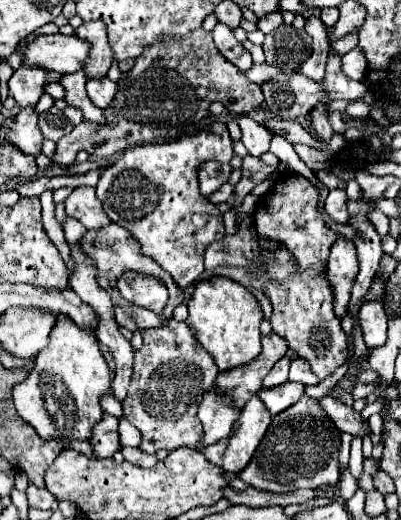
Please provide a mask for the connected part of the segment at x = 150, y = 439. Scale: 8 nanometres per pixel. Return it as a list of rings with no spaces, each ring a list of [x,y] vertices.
[[[171,317],[165,325],[143,329],[143,347],[135,351],[135,371],[123,401],[125,417],[141,431],[139,449],[145,453],[157,453],[159,449],[173,451],[183,445],[197,449],[203,433],[197,407],[217,373],[213,357],[195,341],[185,321]]]

